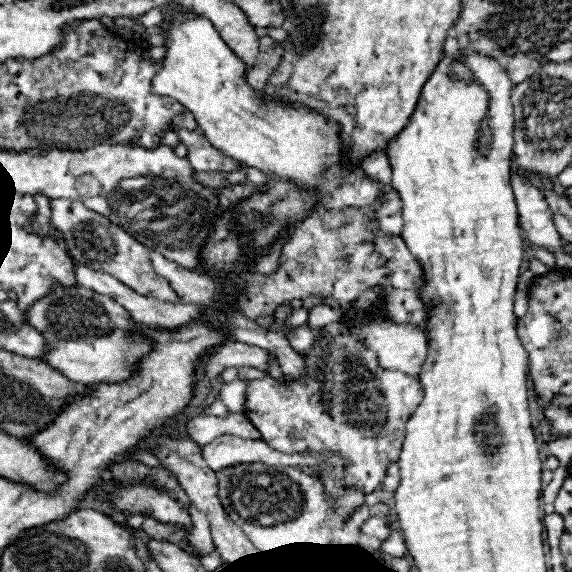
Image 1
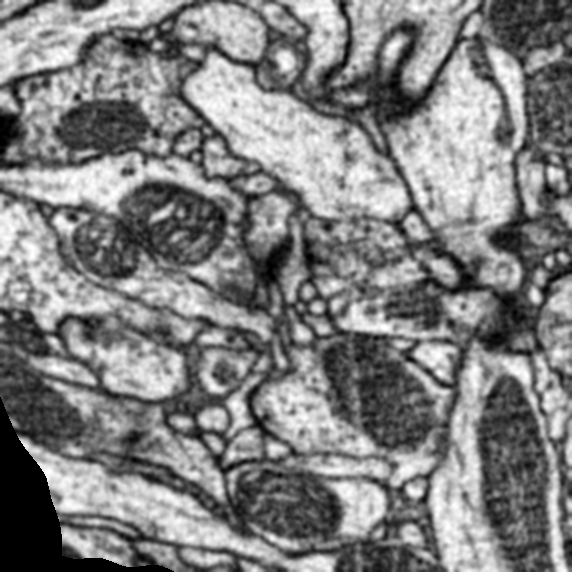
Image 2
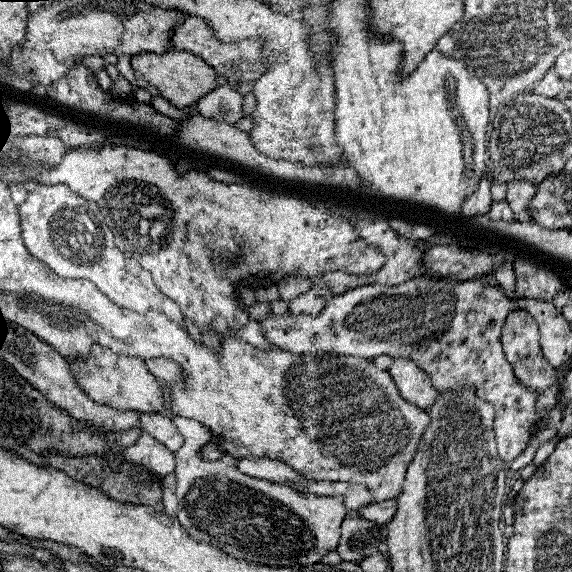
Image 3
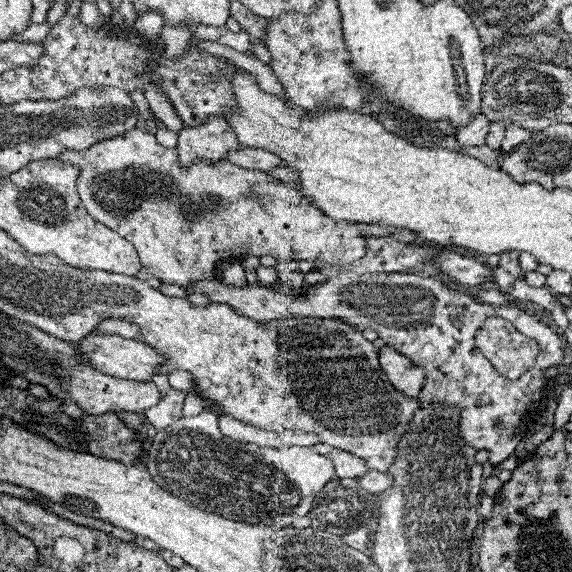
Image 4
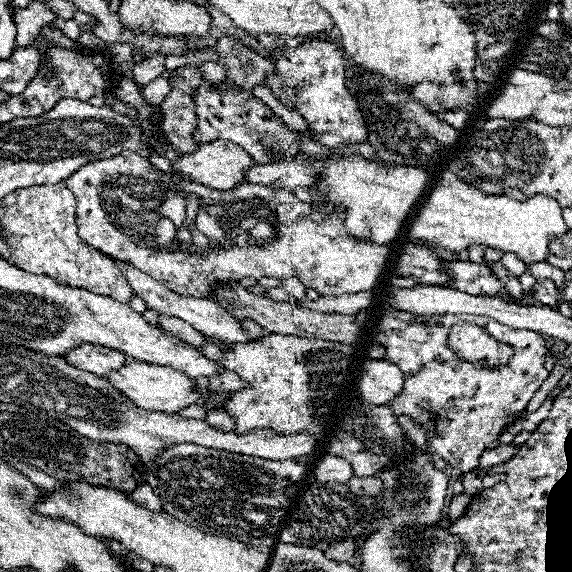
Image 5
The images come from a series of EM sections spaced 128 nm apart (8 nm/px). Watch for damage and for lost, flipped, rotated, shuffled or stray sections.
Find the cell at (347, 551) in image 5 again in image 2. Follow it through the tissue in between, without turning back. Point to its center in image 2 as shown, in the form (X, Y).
(410, 533)

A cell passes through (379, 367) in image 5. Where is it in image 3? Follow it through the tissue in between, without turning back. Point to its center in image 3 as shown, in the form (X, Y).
(417, 388)

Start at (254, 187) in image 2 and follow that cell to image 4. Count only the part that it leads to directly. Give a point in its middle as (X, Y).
(251, 159)

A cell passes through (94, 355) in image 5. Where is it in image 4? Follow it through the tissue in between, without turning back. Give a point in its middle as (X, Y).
(109, 326)

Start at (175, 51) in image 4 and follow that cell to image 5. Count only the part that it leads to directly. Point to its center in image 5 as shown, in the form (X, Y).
(155, 94)

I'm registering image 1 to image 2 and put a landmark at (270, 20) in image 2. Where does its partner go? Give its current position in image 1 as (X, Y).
(262, 15)

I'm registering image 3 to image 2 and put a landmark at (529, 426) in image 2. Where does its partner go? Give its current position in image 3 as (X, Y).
(477, 437)

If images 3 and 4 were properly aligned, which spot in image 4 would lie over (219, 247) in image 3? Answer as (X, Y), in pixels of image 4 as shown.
(208, 223)

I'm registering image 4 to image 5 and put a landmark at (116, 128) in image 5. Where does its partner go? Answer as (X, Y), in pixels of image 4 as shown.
(128, 108)

